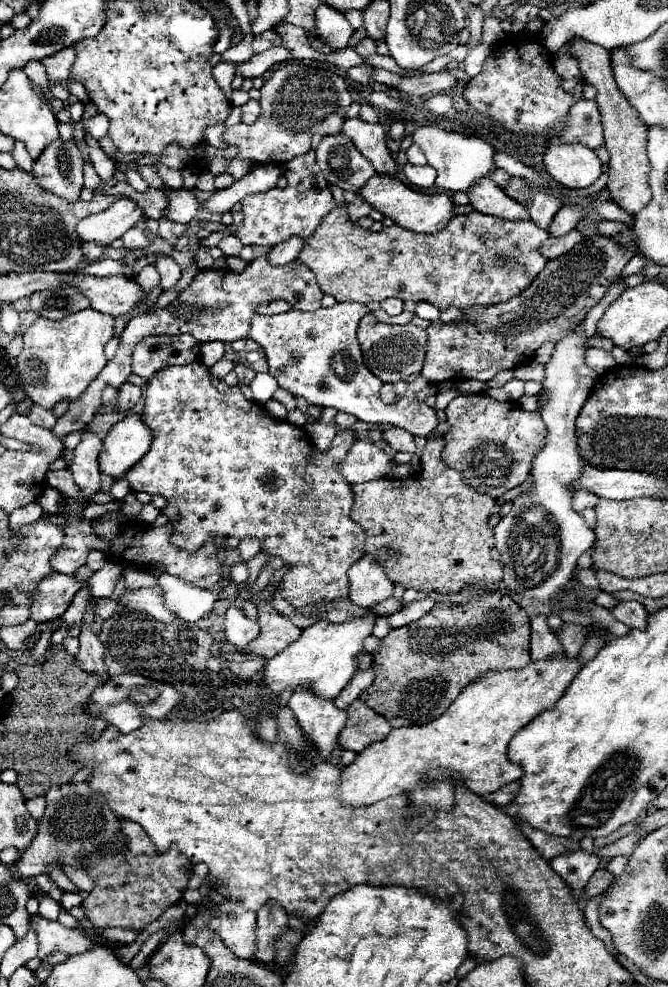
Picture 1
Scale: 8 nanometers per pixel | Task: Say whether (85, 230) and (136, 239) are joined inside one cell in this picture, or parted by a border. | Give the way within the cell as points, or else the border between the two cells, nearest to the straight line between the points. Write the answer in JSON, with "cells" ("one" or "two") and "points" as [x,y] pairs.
{"cells":"two","points":[[121,239],[122,235],[124,235],[124,233],[126,233],[128,229],[131,229],[132,227],[134,227],[134,225],[138,224]]}

